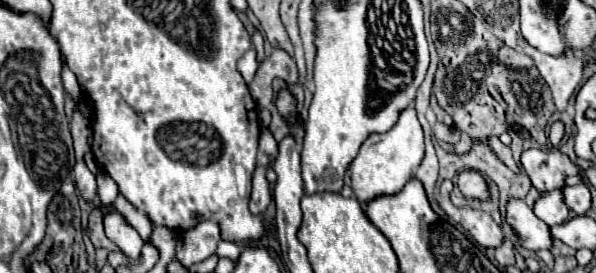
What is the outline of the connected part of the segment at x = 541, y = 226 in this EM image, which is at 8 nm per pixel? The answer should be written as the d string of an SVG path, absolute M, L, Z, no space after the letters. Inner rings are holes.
M509 200L507 222L515 228L523 248L537 252L541 248L549 250L553 246L551 228L545 222L541 222L523 200Z

